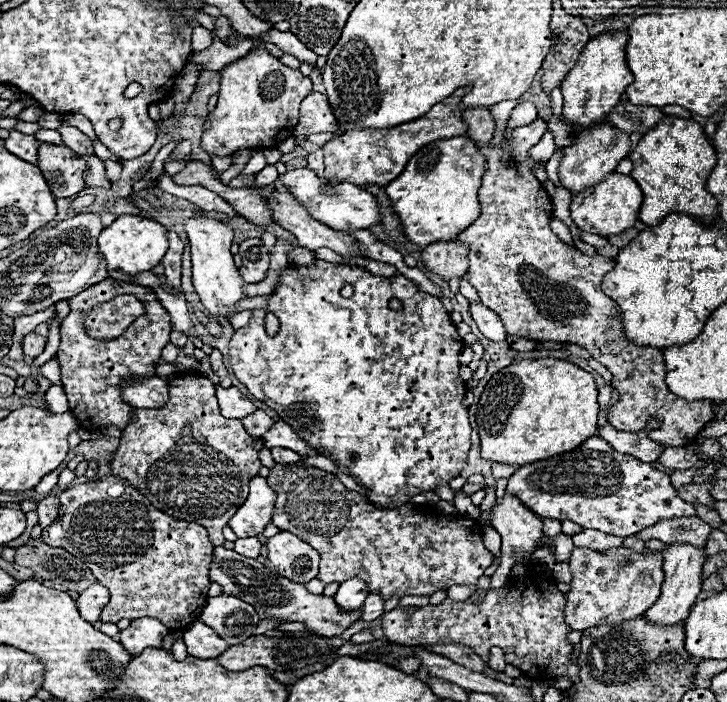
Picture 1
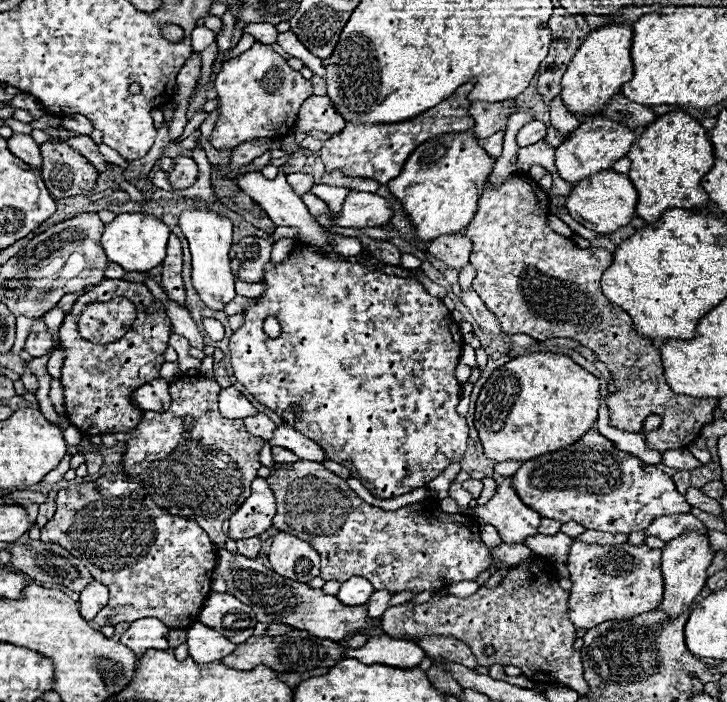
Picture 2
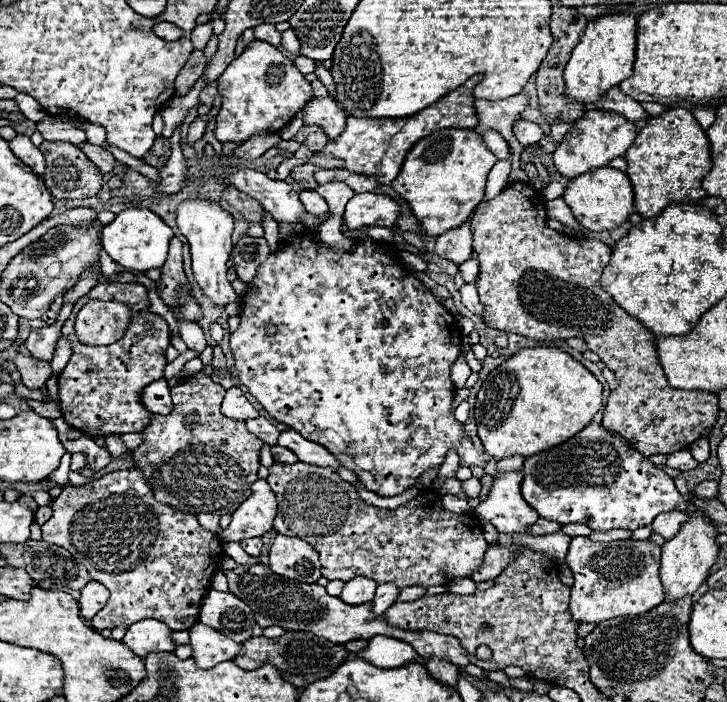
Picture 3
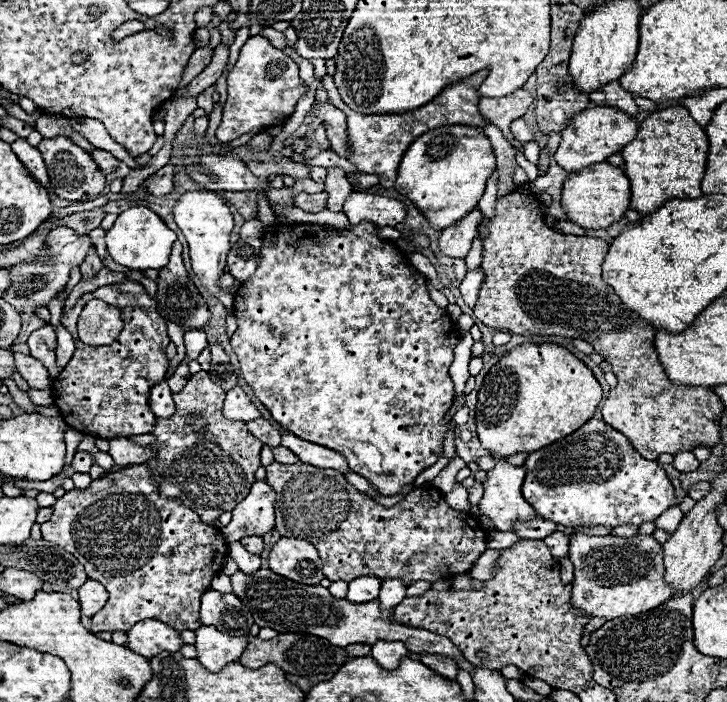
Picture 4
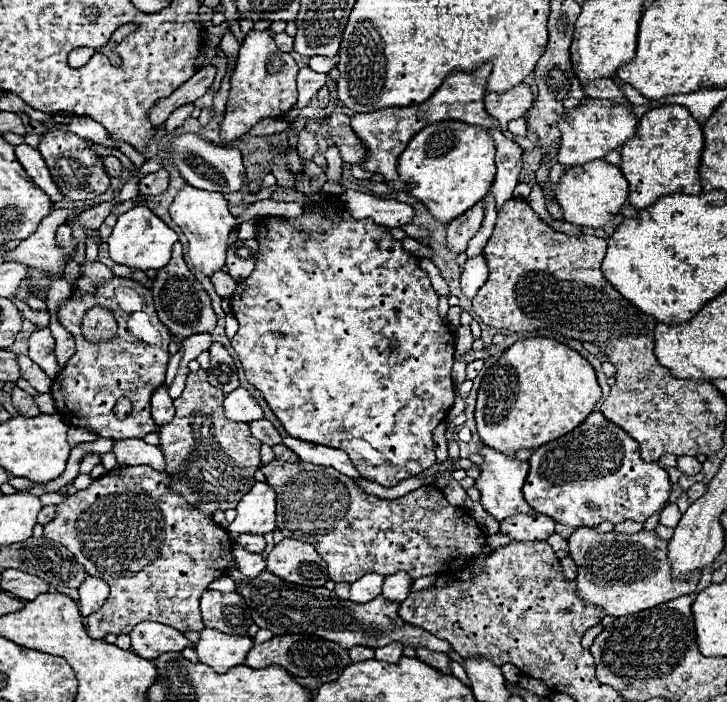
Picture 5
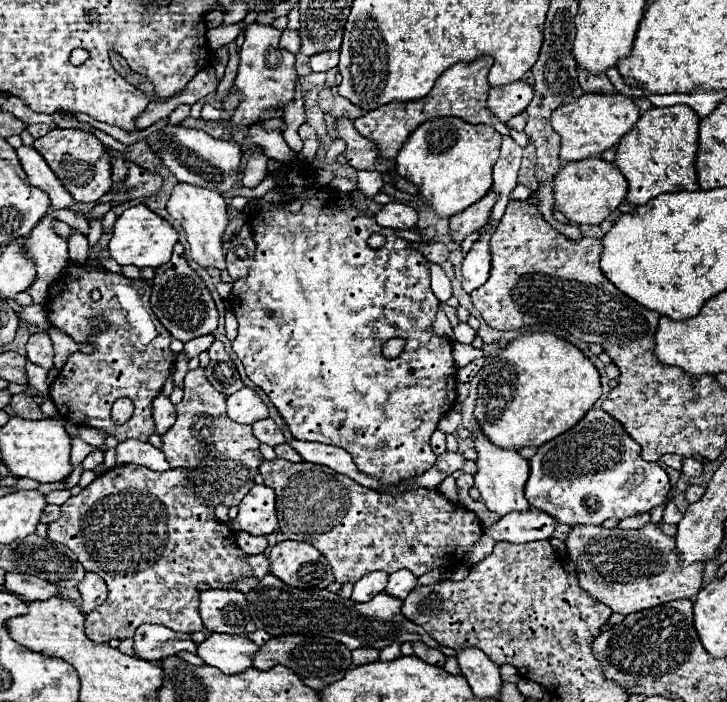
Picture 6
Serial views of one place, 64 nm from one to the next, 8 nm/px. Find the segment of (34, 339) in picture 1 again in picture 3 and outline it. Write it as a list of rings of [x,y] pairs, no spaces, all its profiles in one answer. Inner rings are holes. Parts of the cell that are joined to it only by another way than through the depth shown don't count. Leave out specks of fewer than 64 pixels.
[[[66,302],[63,304],[56,324],[48,325],[38,330],[32,330],[28,340],[26,340],[26,348],[30,350],[30,354],[38,360],[46,360],[50,362],[54,356],[54,348],[60,338],[61,328],[68,319],[73,310],[73,304]]]

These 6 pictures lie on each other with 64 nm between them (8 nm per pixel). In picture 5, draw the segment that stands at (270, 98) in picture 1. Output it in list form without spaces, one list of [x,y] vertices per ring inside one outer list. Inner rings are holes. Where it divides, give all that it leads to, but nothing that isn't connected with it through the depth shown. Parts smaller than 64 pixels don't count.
[[[250,30],[240,46],[240,56],[232,76],[228,110],[220,124],[224,140],[236,140],[256,126],[262,118],[280,118],[296,104],[298,66],[288,52],[280,52],[270,30]]]

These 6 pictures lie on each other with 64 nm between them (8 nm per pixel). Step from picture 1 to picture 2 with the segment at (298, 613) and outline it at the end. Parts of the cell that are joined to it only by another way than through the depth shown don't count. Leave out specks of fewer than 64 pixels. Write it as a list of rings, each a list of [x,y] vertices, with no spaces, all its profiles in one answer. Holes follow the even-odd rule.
[[[224,548],[218,550],[218,562],[216,570],[218,576],[226,580],[228,594],[236,596],[244,604],[254,608],[254,614],[258,616],[258,622],[264,624],[286,624],[296,630],[306,630],[318,638],[340,642],[348,638],[352,632],[364,632],[370,628],[378,628],[380,620],[372,620],[368,616],[368,606],[346,606],[336,596],[324,594],[322,588],[312,588],[310,584],[300,584],[294,580],[288,580],[270,568],[266,568],[262,562],[244,558],[240,554],[230,554]]]

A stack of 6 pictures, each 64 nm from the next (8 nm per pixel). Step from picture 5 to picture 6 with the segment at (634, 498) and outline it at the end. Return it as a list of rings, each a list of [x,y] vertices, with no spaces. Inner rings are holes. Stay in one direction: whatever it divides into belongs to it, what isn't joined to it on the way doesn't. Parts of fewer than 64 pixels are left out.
[[[590,408],[584,418],[580,418],[568,432],[556,436],[538,448],[536,456],[530,460],[530,478],[526,482],[526,498],[532,508],[548,512],[562,524],[602,524],[608,518],[624,520],[642,512],[650,512],[660,506],[670,494],[668,474],[656,464],[646,462],[640,456],[640,446],[630,438],[626,428],[608,416],[602,408]]]

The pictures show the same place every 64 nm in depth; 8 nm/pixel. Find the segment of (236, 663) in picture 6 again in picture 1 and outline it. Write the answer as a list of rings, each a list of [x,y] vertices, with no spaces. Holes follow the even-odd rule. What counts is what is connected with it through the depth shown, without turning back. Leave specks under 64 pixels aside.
[[[202,622],[190,624],[184,630],[182,640],[188,646],[188,654],[194,658],[202,658],[202,660],[216,658],[220,656],[220,652],[226,652],[230,648],[230,644],[224,638],[220,638],[212,628],[208,628]]]

